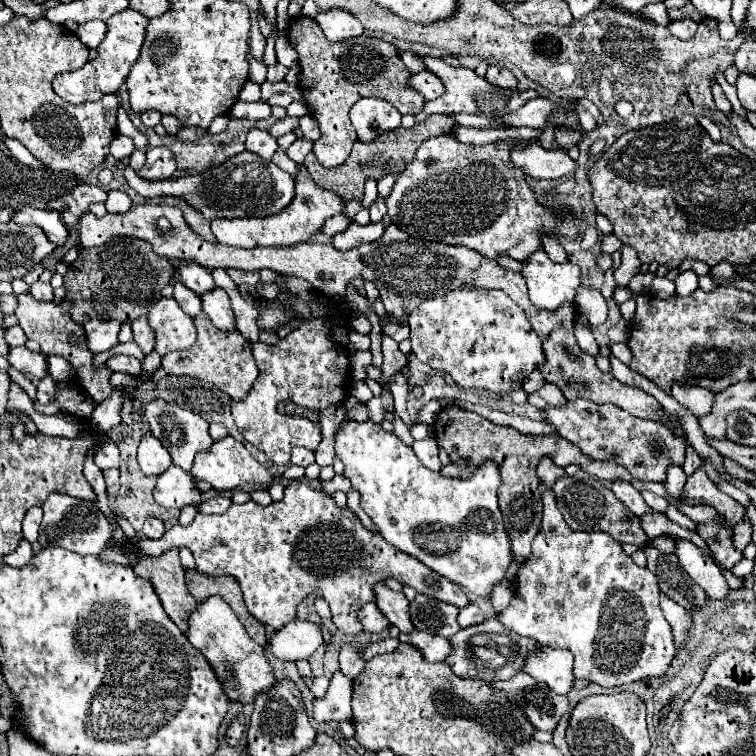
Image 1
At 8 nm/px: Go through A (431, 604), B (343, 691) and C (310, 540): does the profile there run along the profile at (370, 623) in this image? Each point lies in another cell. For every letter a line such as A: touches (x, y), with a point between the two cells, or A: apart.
A: apart
B: apart
C: touches (357, 614)

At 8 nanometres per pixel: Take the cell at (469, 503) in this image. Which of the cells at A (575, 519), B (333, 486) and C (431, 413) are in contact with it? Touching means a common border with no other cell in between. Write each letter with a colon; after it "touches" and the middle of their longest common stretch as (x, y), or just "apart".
A: apart
B: touches (348, 480)
C: apart

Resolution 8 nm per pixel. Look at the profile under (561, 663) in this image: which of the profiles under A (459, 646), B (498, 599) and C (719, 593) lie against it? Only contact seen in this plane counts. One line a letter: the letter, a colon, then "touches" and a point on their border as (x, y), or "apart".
A: touches (526, 656)
B: apart
C: apart

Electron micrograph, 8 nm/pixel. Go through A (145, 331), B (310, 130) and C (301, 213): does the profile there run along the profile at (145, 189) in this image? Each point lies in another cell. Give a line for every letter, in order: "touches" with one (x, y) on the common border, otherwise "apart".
A: apart
B: apart
C: touches (261, 217)

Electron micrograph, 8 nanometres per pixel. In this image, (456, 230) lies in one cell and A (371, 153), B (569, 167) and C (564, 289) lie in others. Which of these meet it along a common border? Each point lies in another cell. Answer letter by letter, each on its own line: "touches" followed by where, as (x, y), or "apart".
A: touches (417, 149)
B: touches (511, 158)
C: touches (530, 255)

